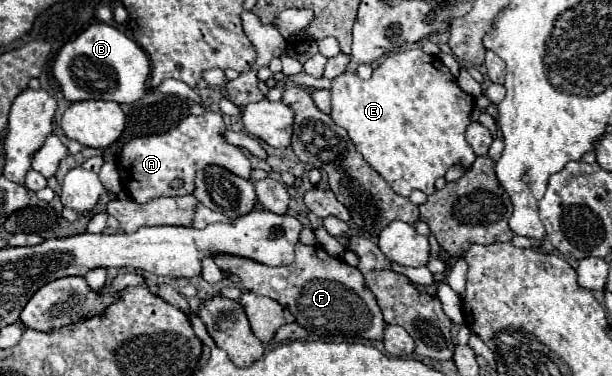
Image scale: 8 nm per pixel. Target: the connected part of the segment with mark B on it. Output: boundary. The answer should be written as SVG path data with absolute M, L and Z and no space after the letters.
M93 23L77 39L65 43L55 57L53 75L61 85L67 101L103 99L115 103L135 103L147 93L153 93L147 85L151 73L147 53L127 35L107 23Z

